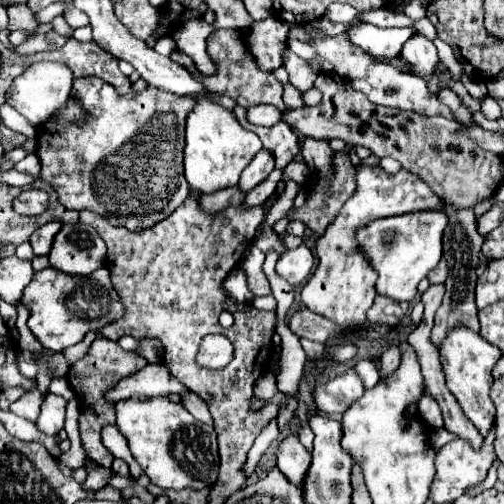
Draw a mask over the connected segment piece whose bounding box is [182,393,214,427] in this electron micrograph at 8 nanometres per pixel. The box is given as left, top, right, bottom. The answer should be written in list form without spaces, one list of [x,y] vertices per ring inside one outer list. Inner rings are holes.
[[[186,393],[186,395],[182,395],[182,403],[184,403],[184,407],[186,407],[198,421],[214,427],[214,419],[212,419],[212,415],[210,415],[210,411],[208,411],[208,405],[206,405],[198,395]]]

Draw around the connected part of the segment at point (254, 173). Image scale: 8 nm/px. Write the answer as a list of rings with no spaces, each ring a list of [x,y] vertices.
[[[260,149],[250,161],[250,165],[242,171],[238,187],[246,189],[248,193],[248,189],[254,189],[260,181],[264,181],[272,169],[274,169],[274,155],[268,149]]]

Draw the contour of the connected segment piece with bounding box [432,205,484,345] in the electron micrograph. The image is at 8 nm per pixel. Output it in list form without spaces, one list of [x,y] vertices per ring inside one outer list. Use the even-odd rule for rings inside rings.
[[[446,205],[446,215],[448,215],[448,225],[444,229],[444,257],[448,261],[448,279],[446,279],[446,295],[440,305],[440,313],[436,315],[436,325],[432,329],[432,341],[440,345],[442,337],[446,335],[448,329],[456,325],[466,325],[472,331],[478,331],[478,309],[474,303],[474,285],[476,285],[476,267],[480,261],[480,249],[484,243],[484,235],[478,233],[478,223],[476,223],[476,213],[474,207],[470,209],[460,209],[456,205]]]

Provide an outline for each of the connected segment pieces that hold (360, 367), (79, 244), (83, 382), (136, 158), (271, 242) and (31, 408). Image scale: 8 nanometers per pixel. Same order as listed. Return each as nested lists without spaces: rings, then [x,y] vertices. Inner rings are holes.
[[[362,359],[362,361],[358,361],[358,363],[356,363],[356,371],[358,371],[358,375],[362,377],[366,389],[374,387],[374,385],[378,383],[378,379],[380,379],[378,365],[376,365],[376,361],[372,361],[372,359]]]
[[[82,223],[64,225],[54,239],[48,259],[50,259],[50,265],[58,271],[64,271],[70,275],[86,275],[86,271],[96,271],[98,267],[102,267],[106,259],[106,245],[102,237],[96,233],[96,229],[92,229],[90,225],[82,225]]]
[[[102,335],[96,337],[96,341],[92,343],[90,351],[84,355],[84,359],[80,359],[78,363],[74,363],[68,371],[68,381],[82,405],[84,411],[80,411],[80,439],[82,439],[82,449],[86,451],[86,455],[90,459],[94,459],[96,463],[104,465],[104,467],[110,467],[112,461],[114,461],[114,455],[104,447],[102,443],[102,429],[106,425],[116,425],[116,417],[114,417],[114,403],[106,401],[106,393],[110,389],[114,389],[118,385],[120,379],[124,377],[130,377],[134,373],[138,373],[142,367],[146,367],[146,359],[138,357],[136,353],[132,351],[124,351],[116,341],[110,341]]]
[[[98,77],[76,79],[72,95],[82,101],[84,109],[88,111],[88,121],[82,127],[58,119],[50,119],[44,123],[44,127],[38,127],[38,157],[42,163],[40,179],[52,185],[52,189],[58,193],[58,201],[66,209],[90,209],[104,217],[112,217],[118,221],[118,225],[130,231],[146,229],[180,207],[190,193],[182,169],[184,127],[186,115],[194,109],[196,101],[192,97],[166,93],[156,87],[148,87],[140,93],[130,91],[126,95],[118,95],[110,83]],[[146,191],[150,191],[150,207],[134,207],[138,197]]]
[[[265,220],[258,228],[254,244],[265,254],[268,251],[275,250],[280,256],[288,250],[279,239],[277,233],[266,225]]]
[[[38,385],[34,389],[30,389],[26,395],[22,395],[18,401],[14,401],[10,405],[10,411],[28,419],[28,421],[36,421],[38,419],[38,413],[40,413],[40,405],[44,401],[44,395],[42,391],[38,389]]]

